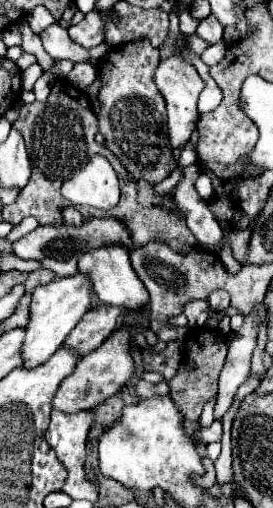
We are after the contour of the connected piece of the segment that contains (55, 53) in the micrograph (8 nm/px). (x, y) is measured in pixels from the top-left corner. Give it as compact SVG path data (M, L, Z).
M54 22L52 26L48 26L42 34L42 44L44 50L54 58L54 60L62 60L68 58L72 62L90 62L96 70L98 70L98 60L94 60L86 48L80 48L76 42L70 40L66 28L62 28L58 22Z

